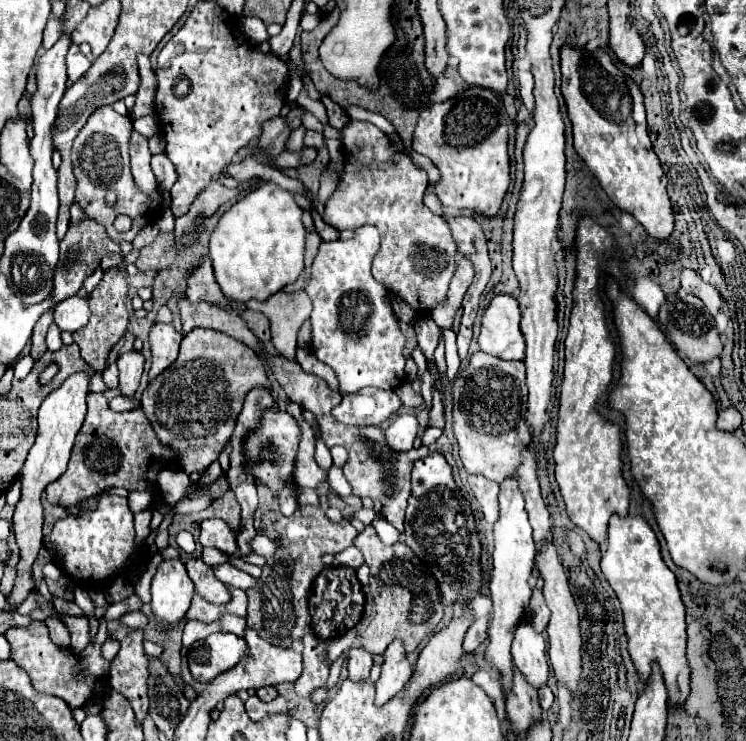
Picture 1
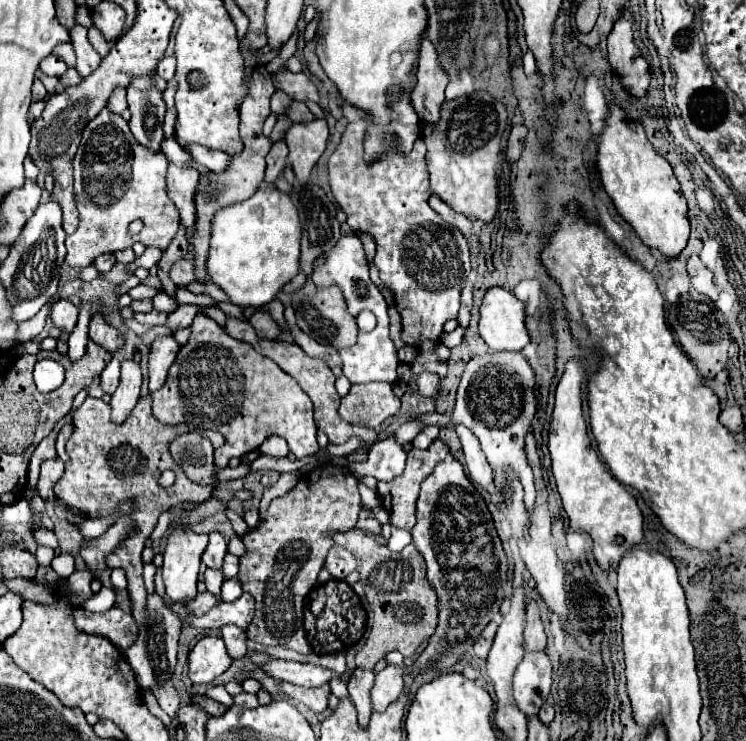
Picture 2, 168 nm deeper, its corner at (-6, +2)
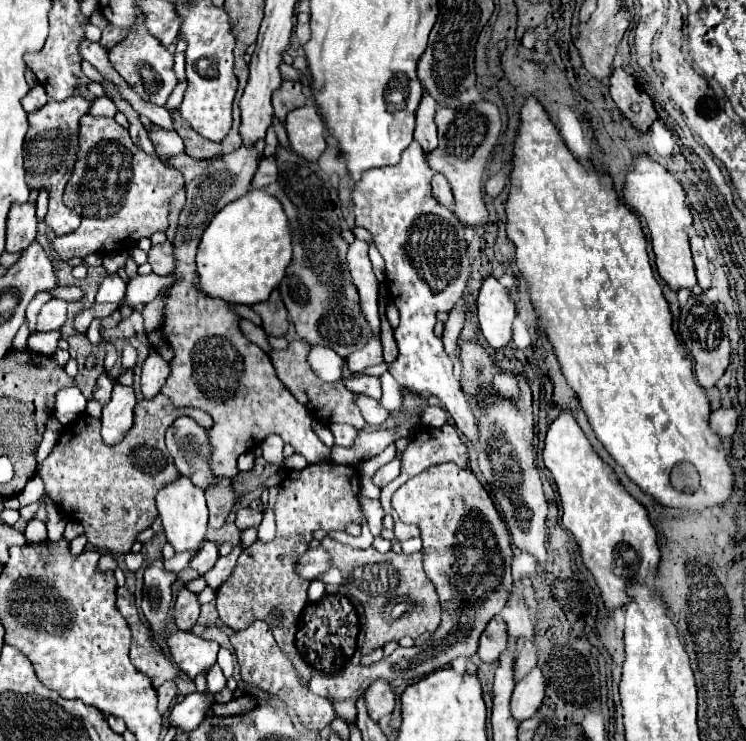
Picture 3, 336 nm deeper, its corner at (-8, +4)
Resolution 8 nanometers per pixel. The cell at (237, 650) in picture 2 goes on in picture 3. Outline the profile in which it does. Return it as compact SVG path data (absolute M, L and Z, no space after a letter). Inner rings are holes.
M220 649L220 653L218 653L218 665L222 667L224 675L230 679L232 673L234 673L234 657L232 657L232 653L228 649Z

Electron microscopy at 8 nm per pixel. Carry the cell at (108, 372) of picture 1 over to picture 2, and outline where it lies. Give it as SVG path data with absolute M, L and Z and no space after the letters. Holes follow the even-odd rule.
M112 359L106 365L106 369L102 371L102 375L100 375L100 385L102 385L102 389L106 393L112 395L116 391L116 387L118 387L118 381L120 381L120 361Z

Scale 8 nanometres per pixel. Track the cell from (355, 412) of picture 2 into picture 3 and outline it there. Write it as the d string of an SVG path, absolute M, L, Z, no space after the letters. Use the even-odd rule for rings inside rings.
M360 395L358 397L358 407L366 419L368 425L374 425L374 427L380 427L386 419L388 419L388 411L380 405L380 401L372 399L372 397L366 397L366 395Z

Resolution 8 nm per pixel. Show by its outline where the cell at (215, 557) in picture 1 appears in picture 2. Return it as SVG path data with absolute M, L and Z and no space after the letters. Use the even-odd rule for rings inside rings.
M206 569L204 571L204 581L206 581L206 589L210 591L210 593L218 593L220 591L220 587L222 587L222 583L224 583L224 573L222 573L222 569Z

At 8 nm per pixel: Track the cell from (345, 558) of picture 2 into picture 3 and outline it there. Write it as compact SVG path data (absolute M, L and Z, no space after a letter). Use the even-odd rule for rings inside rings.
M322 547L308 549L296 563L296 575L300 575L302 579L308 579L308 581L316 579L326 569L330 569L330 559Z

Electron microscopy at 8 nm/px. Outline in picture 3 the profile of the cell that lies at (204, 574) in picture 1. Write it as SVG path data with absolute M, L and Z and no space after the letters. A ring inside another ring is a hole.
M182 589L174 601L174 623L180 631L190 631L200 615L200 603L196 599L196 593L190 593L188 589Z

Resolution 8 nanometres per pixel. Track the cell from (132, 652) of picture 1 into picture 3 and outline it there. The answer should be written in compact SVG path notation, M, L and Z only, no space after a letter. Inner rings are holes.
M158 393L154 399L140 401L136 405L134 425L132 425L130 433L124 437L122 443L118 443L114 447L108 447L102 443L100 421L92 419L90 415L82 415L72 425L66 425L62 429L62 435L58 437L58 443L54 445L52 453L40 463L38 475L44 481L48 495L62 509L62 513L70 521L78 521L84 525L86 537L94 547L106 549L114 555L130 553L130 549L134 545L134 535L148 529L154 523L154 519L158 517L158 511L154 505L154 495L162 485L172 483L178 477L178 471L172 463L172 457L168 455L166 445L164 445L164 433L172 425L172 421L178 419L180 415L192 417L194 421L198 421L198 424L207 430L214 424L208 413L194 409L194 407L172 407L172 401L166 395Z

